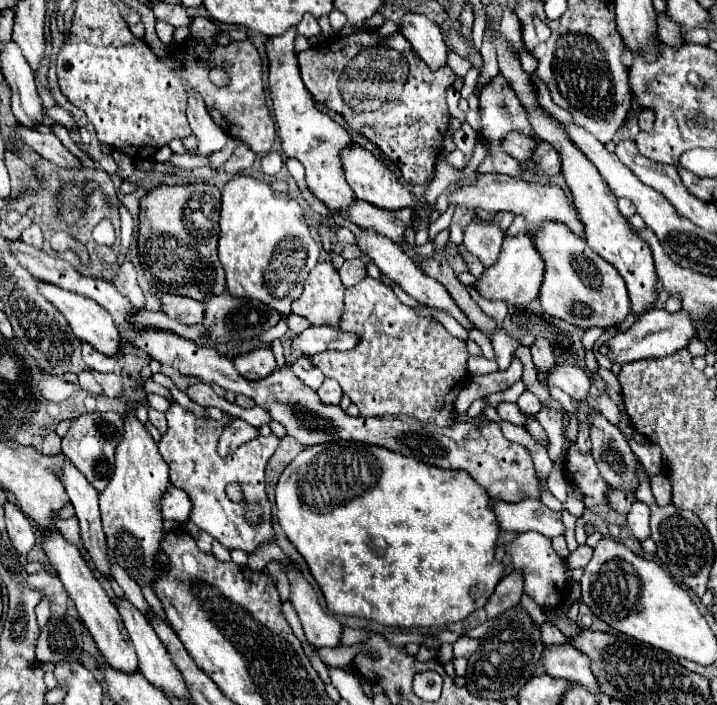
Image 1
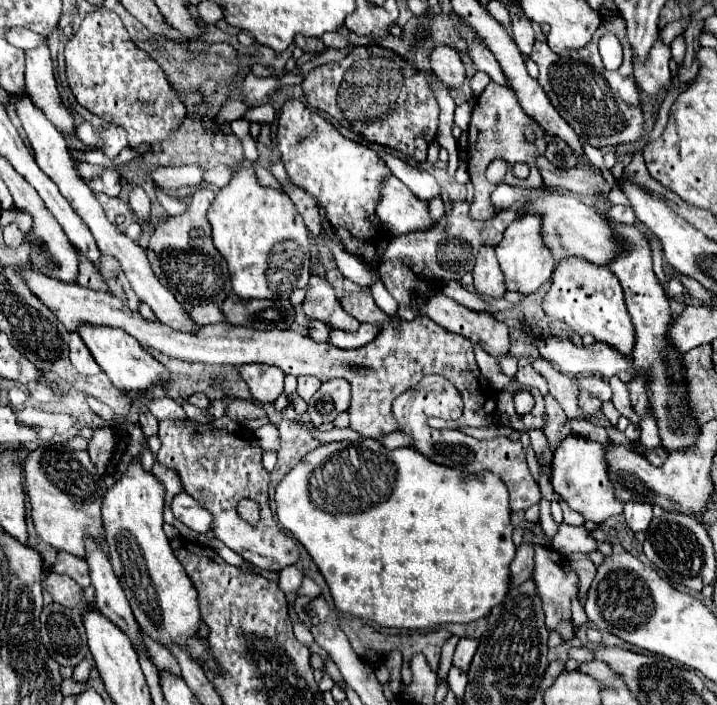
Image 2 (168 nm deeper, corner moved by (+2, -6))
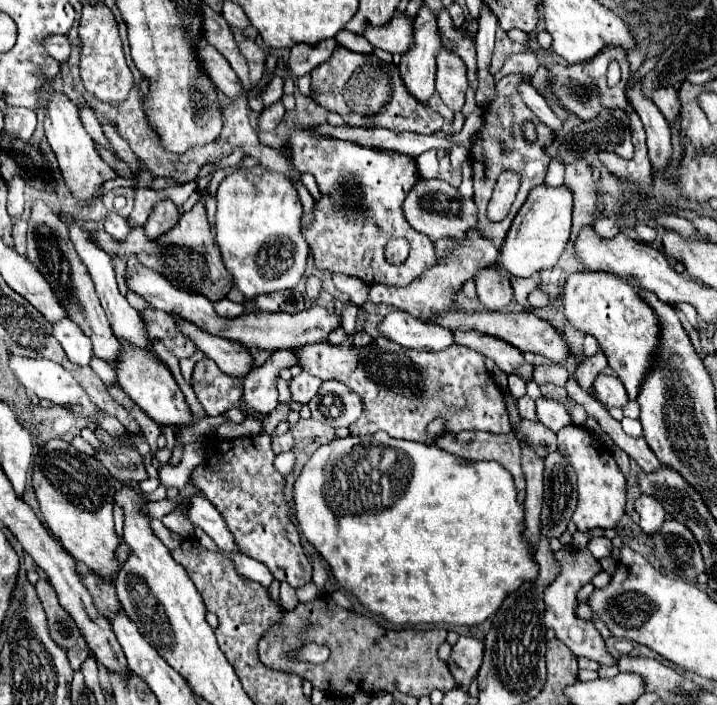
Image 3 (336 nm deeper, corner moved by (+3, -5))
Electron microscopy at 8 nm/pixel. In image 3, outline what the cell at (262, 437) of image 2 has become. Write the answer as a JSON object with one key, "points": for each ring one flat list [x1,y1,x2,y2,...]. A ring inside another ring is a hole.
{"points":[[287,432,283,436,273,436,273,450,275,454,281,454,281,452,289,452,293,448,293,434]]}

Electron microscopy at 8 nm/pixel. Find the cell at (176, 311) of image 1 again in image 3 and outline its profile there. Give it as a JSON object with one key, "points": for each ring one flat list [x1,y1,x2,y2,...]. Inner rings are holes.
{"points":[[225,298,225,300,219,300,219,302,215,304,215,312,217,312,219,316,225,316,225,318,237,318,237,316,241,316,245,310,243,310,241,304,231,302,229,298]]}

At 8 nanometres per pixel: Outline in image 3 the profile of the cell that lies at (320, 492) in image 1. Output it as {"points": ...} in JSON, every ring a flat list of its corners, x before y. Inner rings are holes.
{"points":[[385,432,335,438,323,444,305,464,301,476,295,482,295,516,305,538,317,548,317,552,329,562,331,572,341,588,353,594,365,608,381,614,393,624,465,624,477,626,495,614,503,600,515,592,523,582,537,578,537,562,533,560,533,546,523,538,525,530,525,508,517,502,517,488,513,476,497,462,465,462,437,446,427,446,409,440,395,440]]}

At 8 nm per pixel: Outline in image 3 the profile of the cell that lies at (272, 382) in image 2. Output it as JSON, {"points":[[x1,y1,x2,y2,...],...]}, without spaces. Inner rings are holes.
{"points":[[277,350,269,356,269,360,253,368,253,372,243,380,243,400,249,408,259,412,261,416,267,416,275,410,277,402,277,384,275,378,281,372,281,368,289,368,297,364,297,352,295,350]]}

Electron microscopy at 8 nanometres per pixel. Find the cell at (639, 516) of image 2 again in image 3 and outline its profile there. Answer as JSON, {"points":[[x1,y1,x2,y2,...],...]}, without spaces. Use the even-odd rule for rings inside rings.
{"points":[[641,496,635,500,635,510,639,512,641,520,639,526,643,528,645,534,653,534,657,530,661,530,661,524,665,522,665,508,661,506,661,502,653,496]]}

